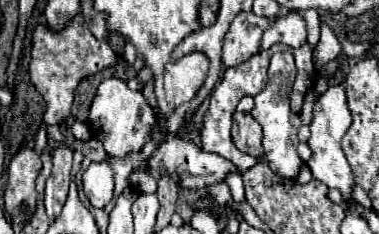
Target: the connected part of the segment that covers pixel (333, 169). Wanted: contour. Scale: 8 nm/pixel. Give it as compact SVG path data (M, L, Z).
M330 86L316 102L314 106L314 120L310 124L310 140L308 140L308 146L312 148L312 158L306 162L308 168L312 170L312 176L320 182L324 182L328 188L338 188L342 198L350 204L350 210L354 210L356 206L356 200L352 196L352 190L356 186L356 180L354 180L354 174L352 174L352 168L342 152L342 136L346 134L346 130L350 128L352 124L352 116L350 116L350 110L346 106L346 94L344 94L344 88L342 86Z

